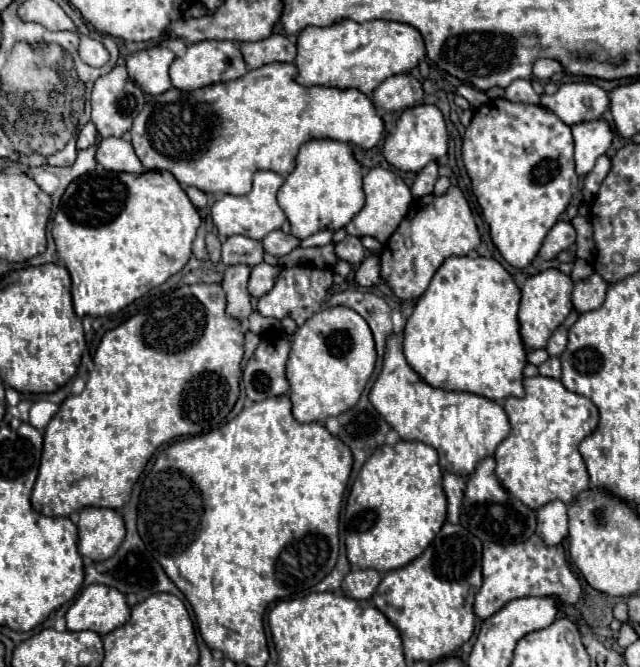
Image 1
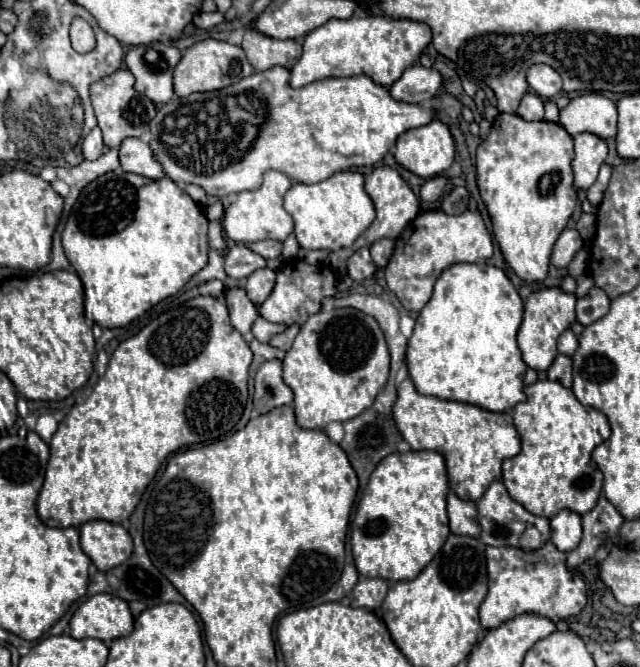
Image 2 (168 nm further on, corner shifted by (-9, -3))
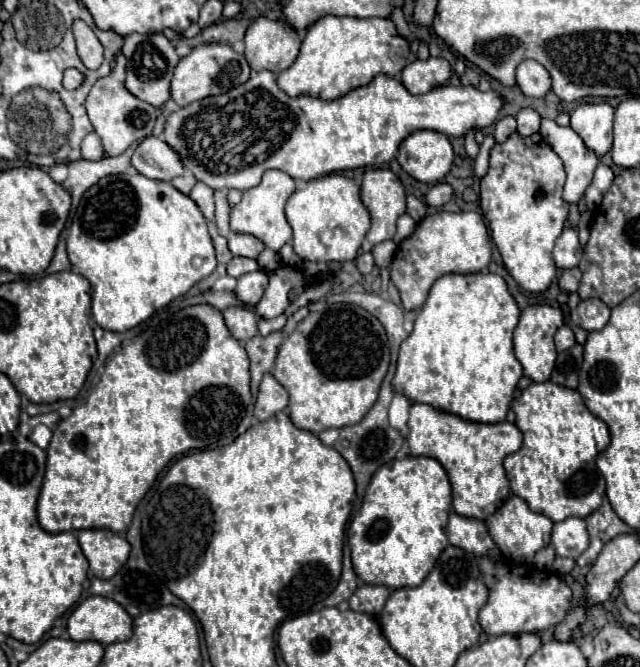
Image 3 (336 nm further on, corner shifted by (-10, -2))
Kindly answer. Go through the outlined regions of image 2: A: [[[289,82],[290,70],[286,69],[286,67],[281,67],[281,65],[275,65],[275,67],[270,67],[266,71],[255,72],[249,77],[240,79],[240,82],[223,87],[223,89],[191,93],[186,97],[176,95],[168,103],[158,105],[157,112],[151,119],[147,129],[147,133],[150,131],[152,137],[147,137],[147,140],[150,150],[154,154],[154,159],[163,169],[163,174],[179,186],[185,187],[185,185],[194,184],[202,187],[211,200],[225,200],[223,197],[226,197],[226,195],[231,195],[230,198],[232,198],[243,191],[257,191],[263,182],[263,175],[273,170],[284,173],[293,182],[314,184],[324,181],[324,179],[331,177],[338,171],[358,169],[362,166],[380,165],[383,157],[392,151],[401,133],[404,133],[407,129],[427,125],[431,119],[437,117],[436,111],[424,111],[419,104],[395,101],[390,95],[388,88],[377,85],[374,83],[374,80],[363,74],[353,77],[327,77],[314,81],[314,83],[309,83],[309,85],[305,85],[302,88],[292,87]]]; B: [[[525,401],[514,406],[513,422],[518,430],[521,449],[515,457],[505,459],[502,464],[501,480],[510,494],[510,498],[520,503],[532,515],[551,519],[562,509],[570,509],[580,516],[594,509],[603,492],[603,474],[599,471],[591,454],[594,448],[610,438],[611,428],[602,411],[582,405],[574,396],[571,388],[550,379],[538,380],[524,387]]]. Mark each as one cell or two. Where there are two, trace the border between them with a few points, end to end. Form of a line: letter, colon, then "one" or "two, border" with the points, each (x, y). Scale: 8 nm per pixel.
A: one
B: one

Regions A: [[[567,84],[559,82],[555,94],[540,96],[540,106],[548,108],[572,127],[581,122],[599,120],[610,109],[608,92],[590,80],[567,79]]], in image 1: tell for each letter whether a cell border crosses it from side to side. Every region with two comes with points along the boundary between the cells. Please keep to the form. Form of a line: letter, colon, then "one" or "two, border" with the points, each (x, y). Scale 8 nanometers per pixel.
A: one

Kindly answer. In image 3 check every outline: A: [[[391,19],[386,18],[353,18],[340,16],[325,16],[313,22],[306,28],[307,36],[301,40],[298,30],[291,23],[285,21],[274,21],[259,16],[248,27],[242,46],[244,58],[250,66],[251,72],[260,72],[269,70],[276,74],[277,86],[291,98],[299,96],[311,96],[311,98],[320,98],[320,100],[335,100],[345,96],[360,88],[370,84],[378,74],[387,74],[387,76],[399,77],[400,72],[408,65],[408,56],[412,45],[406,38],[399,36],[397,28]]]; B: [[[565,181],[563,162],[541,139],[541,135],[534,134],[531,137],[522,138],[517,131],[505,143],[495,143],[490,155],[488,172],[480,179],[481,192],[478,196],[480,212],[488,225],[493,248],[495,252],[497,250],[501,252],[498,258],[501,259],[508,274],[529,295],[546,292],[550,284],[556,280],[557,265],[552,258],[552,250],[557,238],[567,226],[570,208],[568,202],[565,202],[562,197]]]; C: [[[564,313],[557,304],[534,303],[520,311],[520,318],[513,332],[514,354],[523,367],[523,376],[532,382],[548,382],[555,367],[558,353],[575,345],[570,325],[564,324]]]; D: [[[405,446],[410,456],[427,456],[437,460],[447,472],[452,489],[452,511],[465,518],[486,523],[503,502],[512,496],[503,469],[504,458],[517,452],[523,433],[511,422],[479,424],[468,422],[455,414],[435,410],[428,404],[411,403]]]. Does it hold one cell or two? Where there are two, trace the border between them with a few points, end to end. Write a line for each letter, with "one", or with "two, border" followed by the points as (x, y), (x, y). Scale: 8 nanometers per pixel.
A: two, border (302, 40), (296, 58), (276, 75)
B: one
C: two, border (564, 324), (556, 331), (553, 337), (555, 349), (558, 352)
D: one

